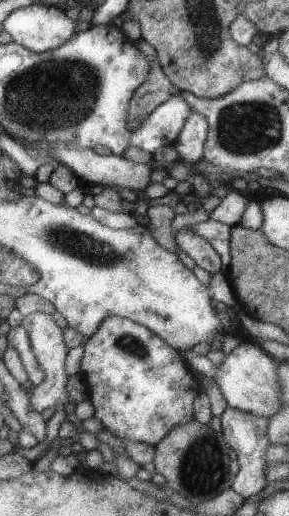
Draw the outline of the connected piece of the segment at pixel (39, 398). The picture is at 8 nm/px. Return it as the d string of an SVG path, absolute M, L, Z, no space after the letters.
M39 312L26 315L22 319L21 325L27 332L32 352L35 354L36 360L45 374L44 380L34 387L33 394L28 394L32 410L40 413L41 410L49 406L68 404L70 400L68 400L68 394L66 394L64 389L68 377L66 371L64 371L64 358L66 358L69 348L64 344L63 330L56 325L51 314Z

